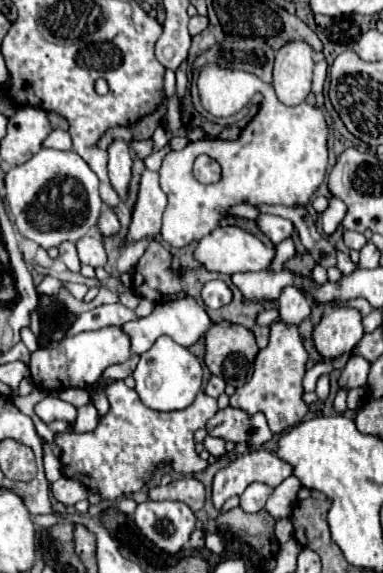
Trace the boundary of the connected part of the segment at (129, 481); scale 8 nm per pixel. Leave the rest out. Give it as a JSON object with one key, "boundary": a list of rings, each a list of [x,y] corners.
{"boundary":[[[123,381],[107,383],[105,391],[111,411],[99,419],[95,431],[73,433],[69,427],[55,435],[55,443],[61,447],[63,475],[99,491],[103,499],[119,499],[123,495],[137,493],[153,477],[161,461],[171,461],[171,467],[179,473],[205,471],[209,463],[195,453],[193,435],[219,411],[217,399],[201,391],[187,409],[161,413],[145,407],[139,395]]]}

